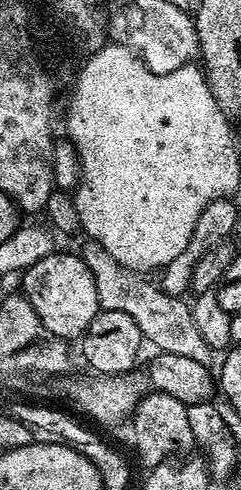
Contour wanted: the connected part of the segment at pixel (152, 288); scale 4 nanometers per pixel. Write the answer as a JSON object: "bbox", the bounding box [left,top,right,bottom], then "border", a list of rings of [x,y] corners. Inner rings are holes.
{"bbox":[78,238,216,367],"border":[[[87,238],[82,242],[81,248],[78,248],[79,259],[93,274],[95,301],[99,309],[127,313],[140,328],[143,339],[161,353],[188,356],[202,367],[215,367],[216,352],[197,330],[191,305],[183,297],[168,296],[155,281],[152,283],[145,279],[145,275],[124,268],[118,261],[112,260],[102,244]]]}

